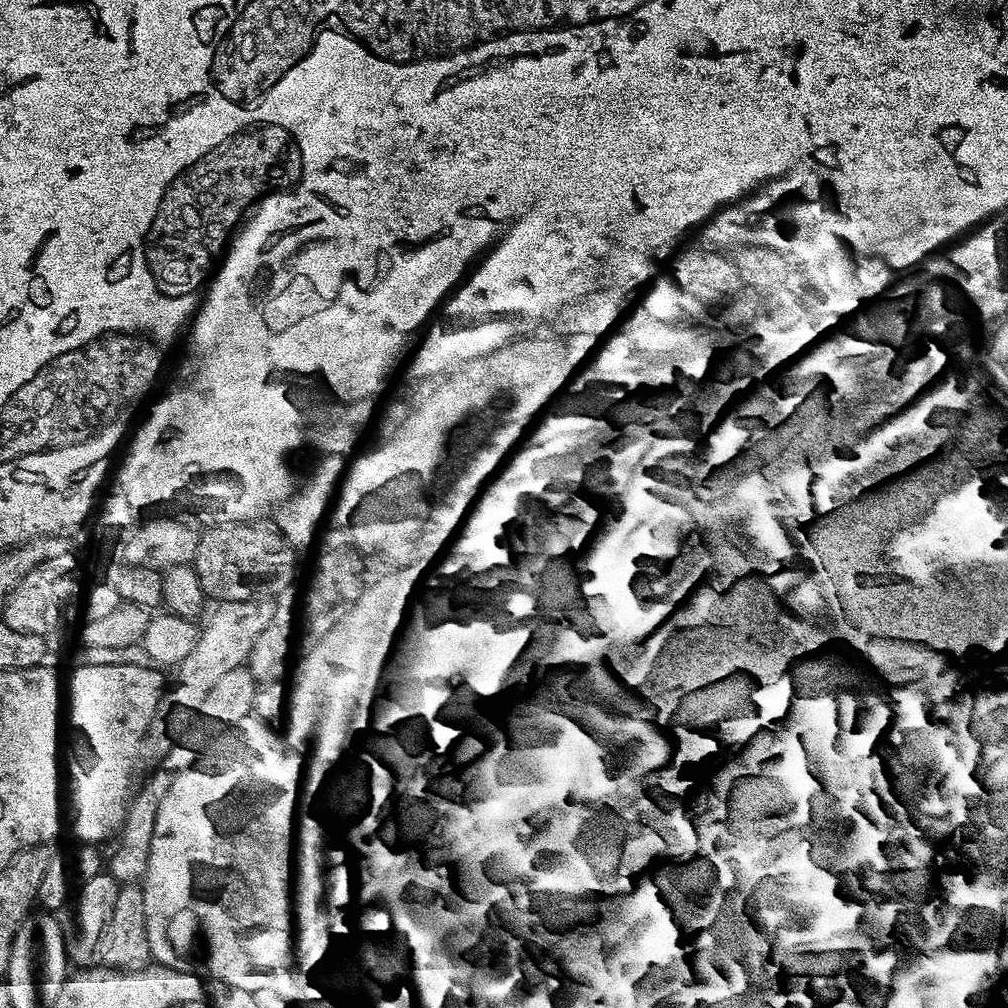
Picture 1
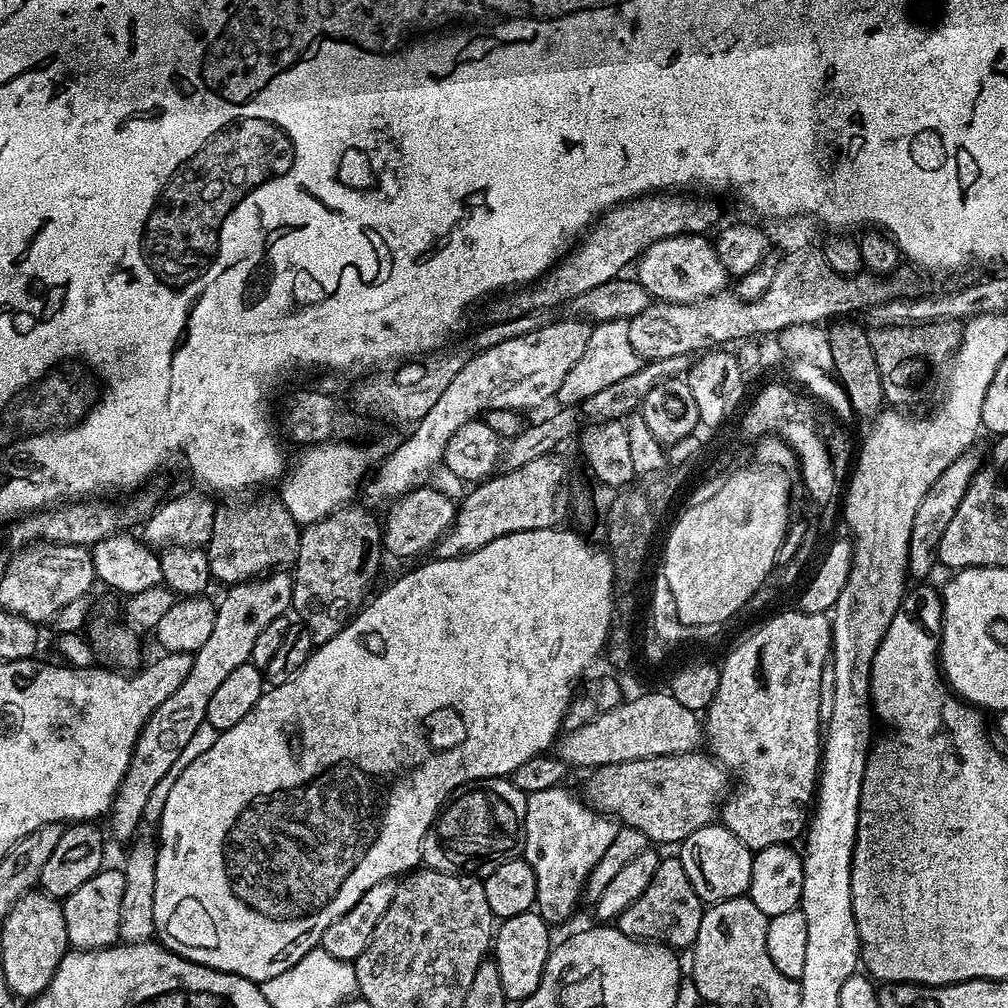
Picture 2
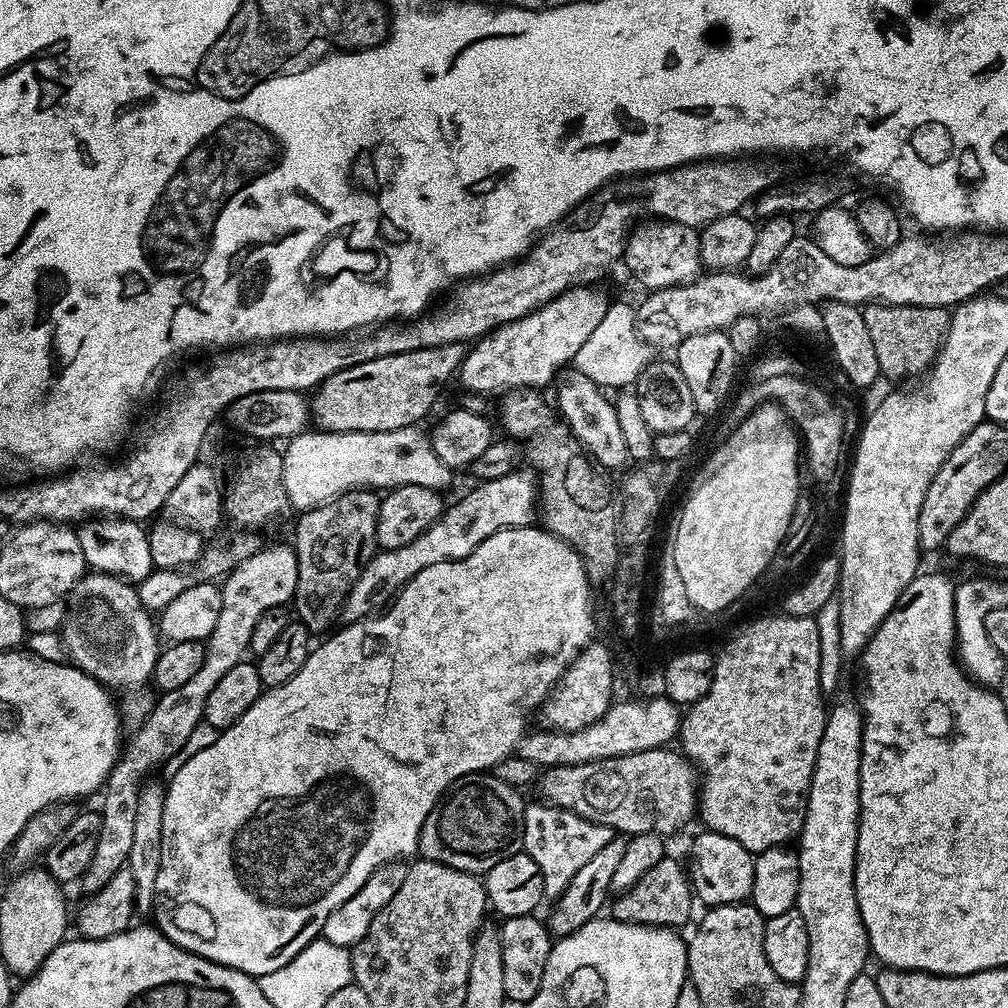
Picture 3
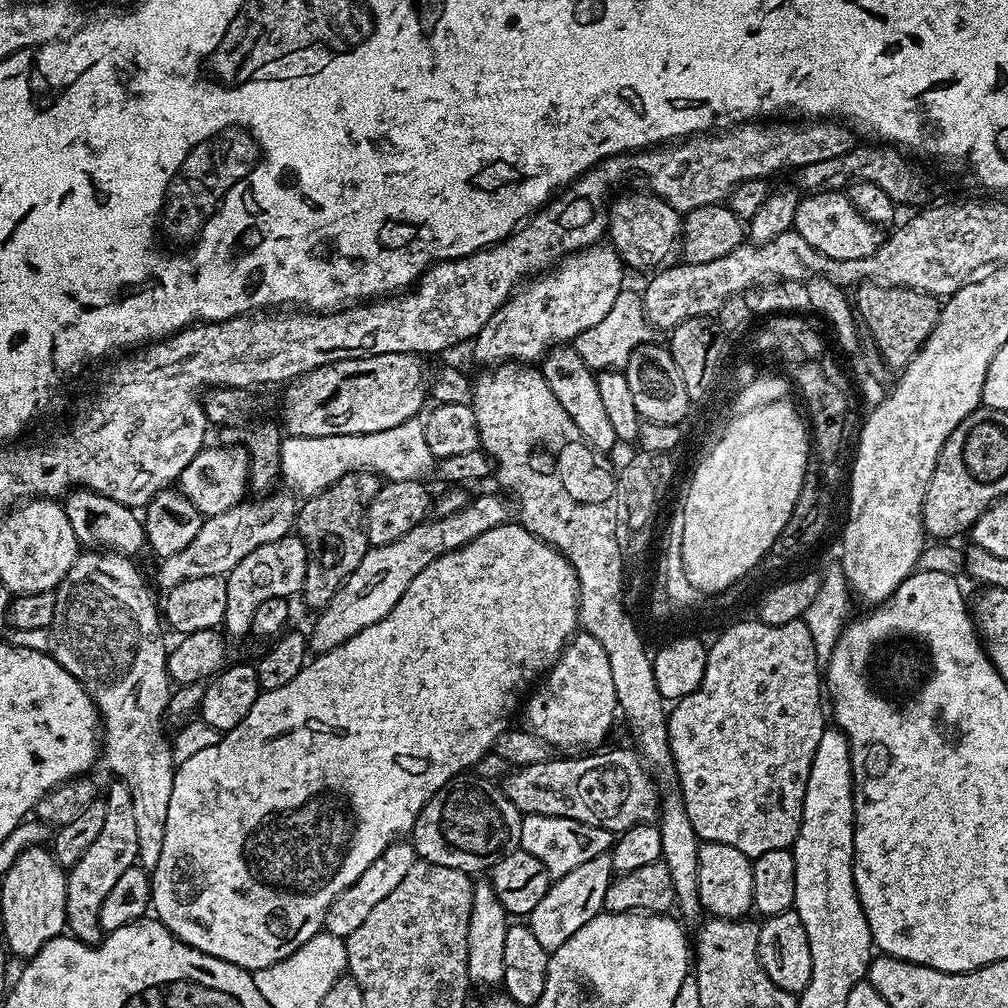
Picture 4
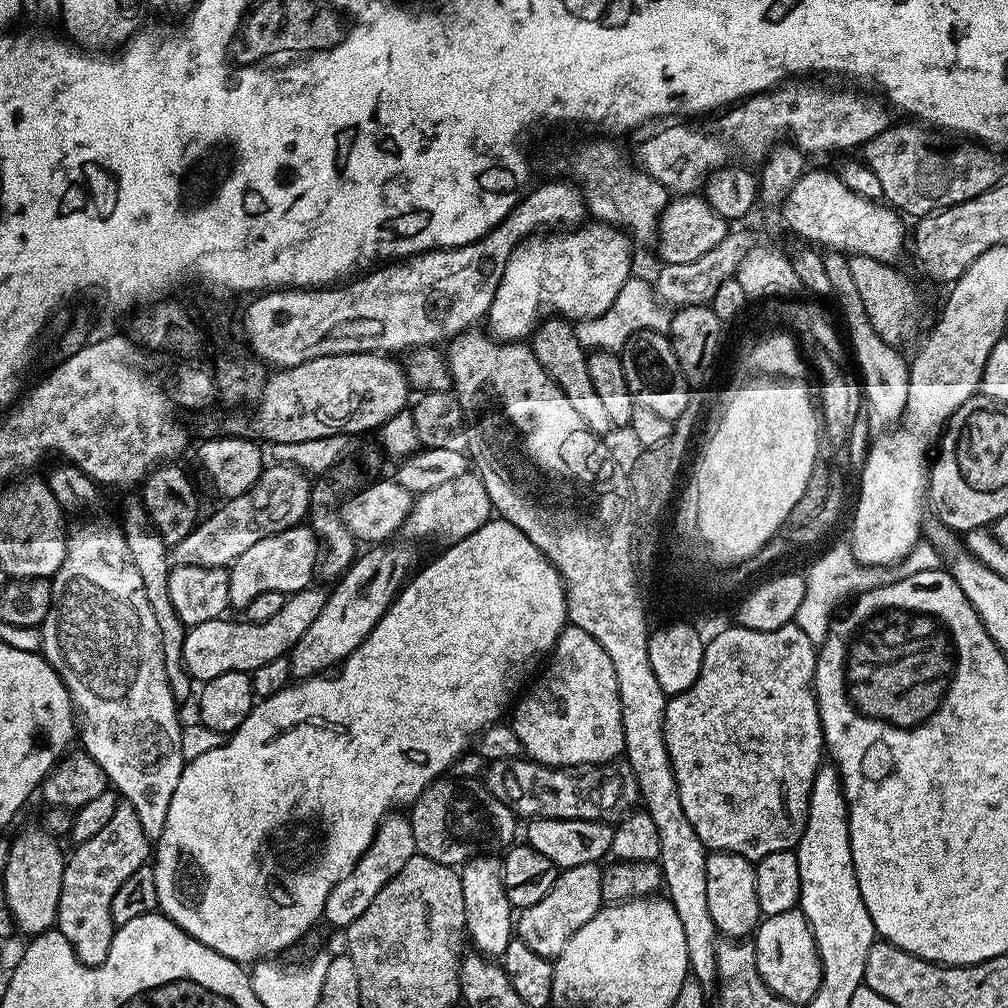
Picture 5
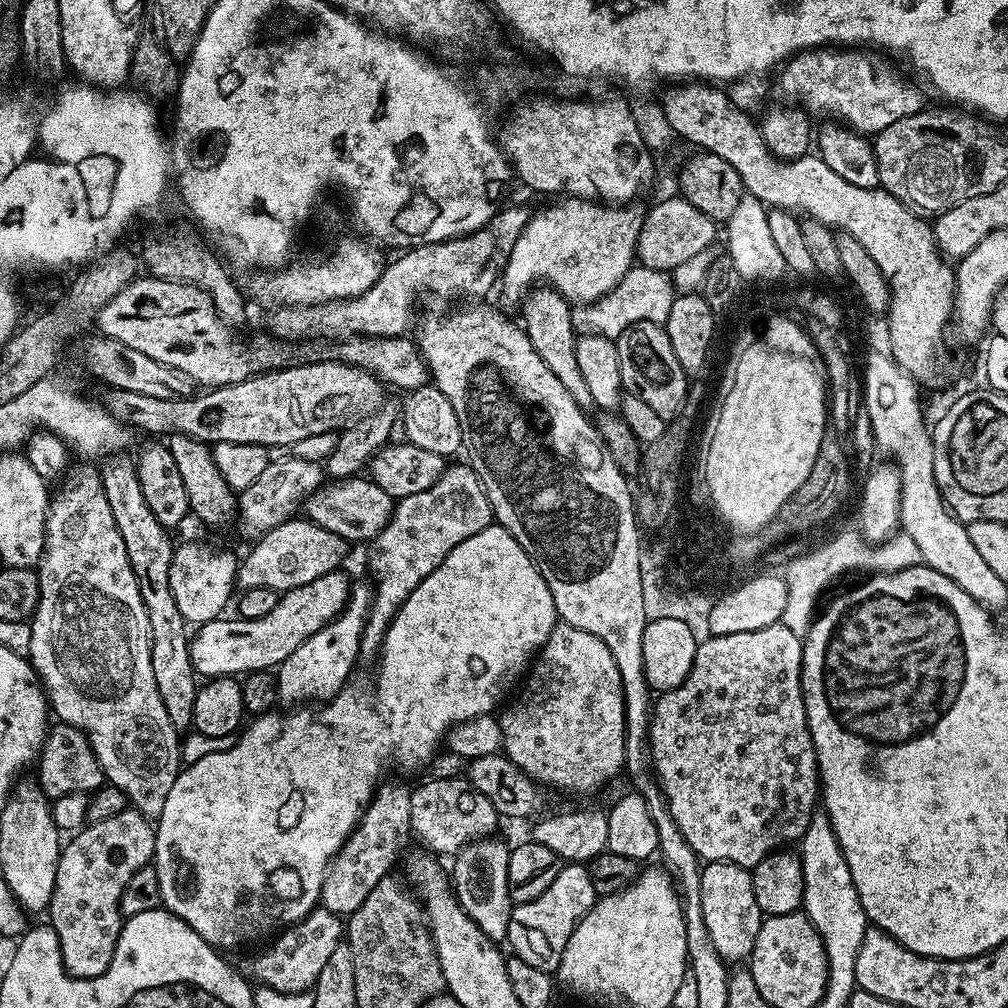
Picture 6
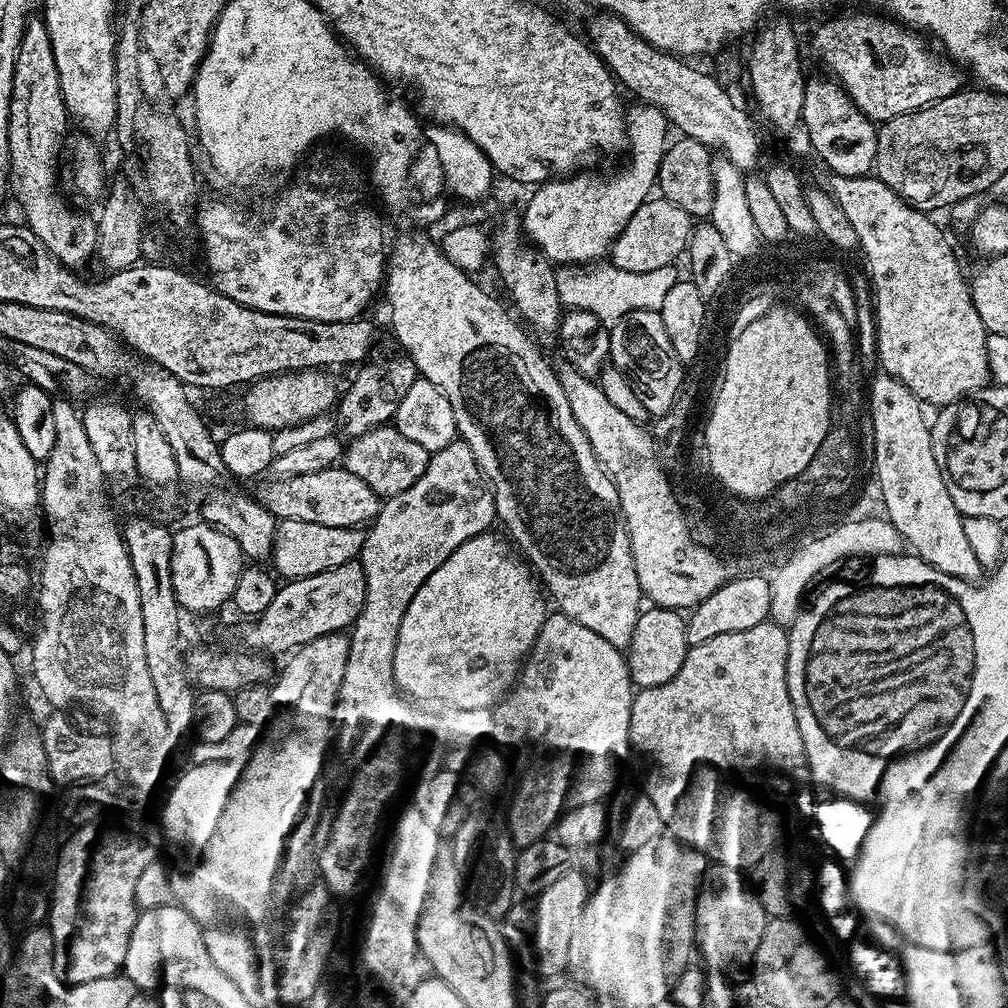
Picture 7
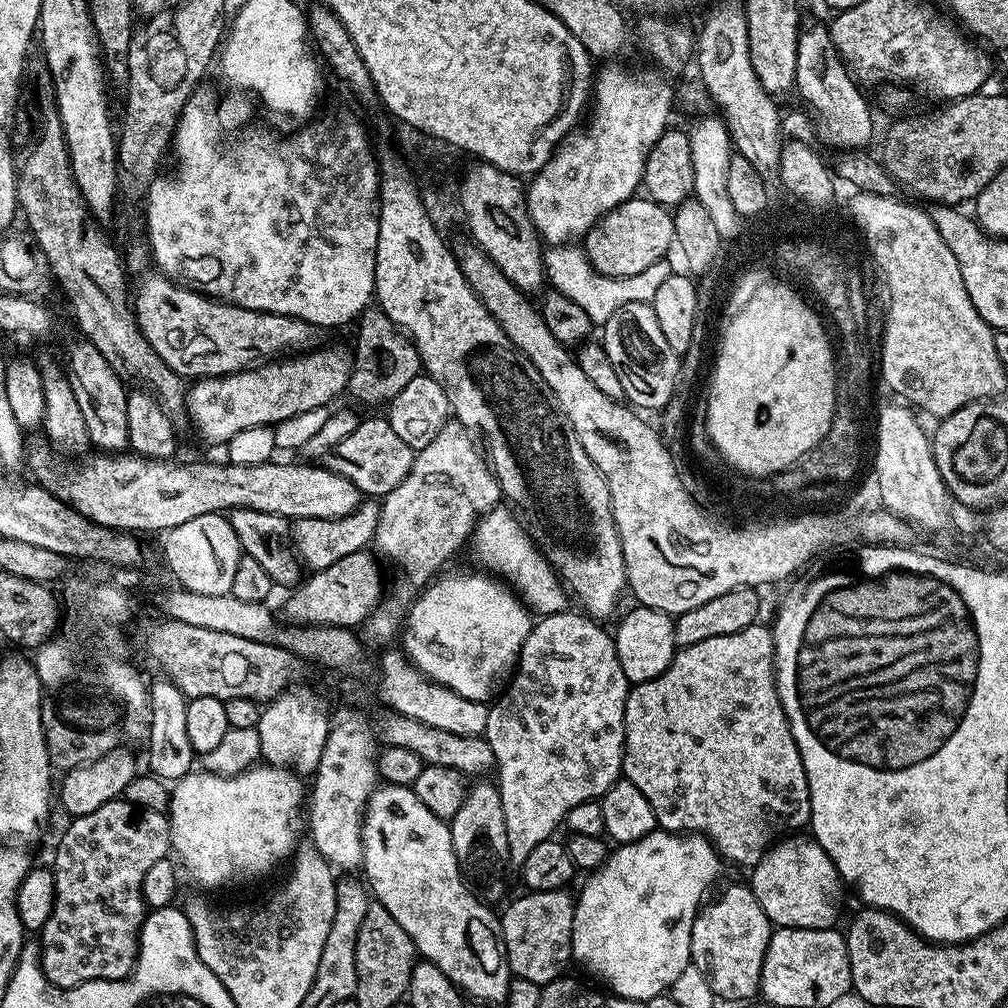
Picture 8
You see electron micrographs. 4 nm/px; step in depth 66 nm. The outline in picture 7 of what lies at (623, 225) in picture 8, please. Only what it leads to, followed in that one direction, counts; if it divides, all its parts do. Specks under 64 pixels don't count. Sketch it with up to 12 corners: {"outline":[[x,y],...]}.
{"outline":[[661,196],[634,212],[610,264],[650,272],[687,251],[694,224]]}

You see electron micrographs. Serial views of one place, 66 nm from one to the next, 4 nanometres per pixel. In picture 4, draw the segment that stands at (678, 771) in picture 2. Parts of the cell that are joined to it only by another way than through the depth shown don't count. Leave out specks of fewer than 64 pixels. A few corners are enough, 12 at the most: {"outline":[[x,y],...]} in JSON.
{"outline":[[631,747],[513,767],[522,814],[613,834],[653,823],[660,790]]}

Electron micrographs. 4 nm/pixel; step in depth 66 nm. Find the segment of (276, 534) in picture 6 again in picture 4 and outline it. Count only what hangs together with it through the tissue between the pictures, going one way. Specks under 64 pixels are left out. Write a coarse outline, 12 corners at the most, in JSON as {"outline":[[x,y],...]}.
{"outline":[[299,535],[258,546],[226,576],[223,631],[248,636],[266,598],[304,587]]}

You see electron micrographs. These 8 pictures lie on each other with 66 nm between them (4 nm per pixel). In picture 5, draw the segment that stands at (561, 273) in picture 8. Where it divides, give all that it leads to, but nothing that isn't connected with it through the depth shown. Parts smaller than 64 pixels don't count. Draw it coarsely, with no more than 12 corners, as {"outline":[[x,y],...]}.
{"outline":[[631,276],[602,315],[573,328],[586,350],[618,352],[636,332],[666,334],[671,309]]}

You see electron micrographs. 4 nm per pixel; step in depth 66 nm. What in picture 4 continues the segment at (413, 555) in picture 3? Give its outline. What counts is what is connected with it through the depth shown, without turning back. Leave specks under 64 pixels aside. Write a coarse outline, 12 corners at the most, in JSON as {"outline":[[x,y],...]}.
{"outline":[[503,495],[469,499],[369,547],[308,636],[342,646],[398,606],[430,562],[509,523]]}

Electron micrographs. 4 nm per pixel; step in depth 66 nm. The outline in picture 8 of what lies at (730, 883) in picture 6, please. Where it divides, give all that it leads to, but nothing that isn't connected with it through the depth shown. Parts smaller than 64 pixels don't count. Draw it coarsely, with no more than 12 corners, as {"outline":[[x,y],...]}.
{"outline":[[747,883],[696,913],[692,964],[721,1001],[760,991],[774,931]]}

